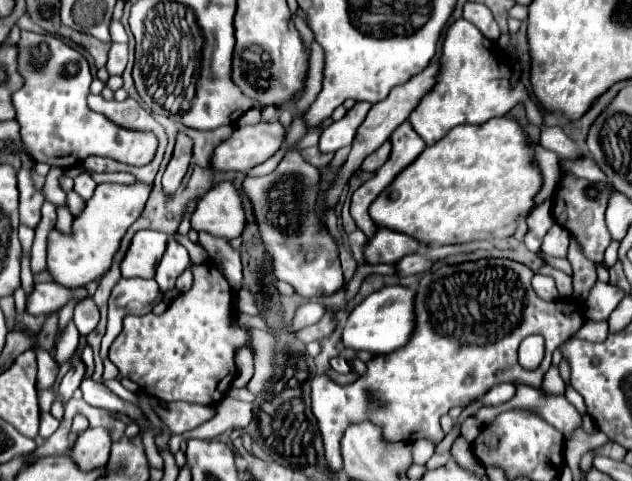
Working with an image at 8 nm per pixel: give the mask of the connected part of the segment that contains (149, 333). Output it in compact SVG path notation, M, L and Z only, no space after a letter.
M210 260L192 264L190 270L194 276L192 288L170 302L166 312L160 316L154 312L146 316L126 316L122 332L110 346L110 362L118 368L118 372L126 372L126 378L140 384L140 388L149 396L164 402L184 400L192 404L216 406L232 384L236 374L234 350L248 344L248 330L232 326L232 288L224 274L220 274Z

